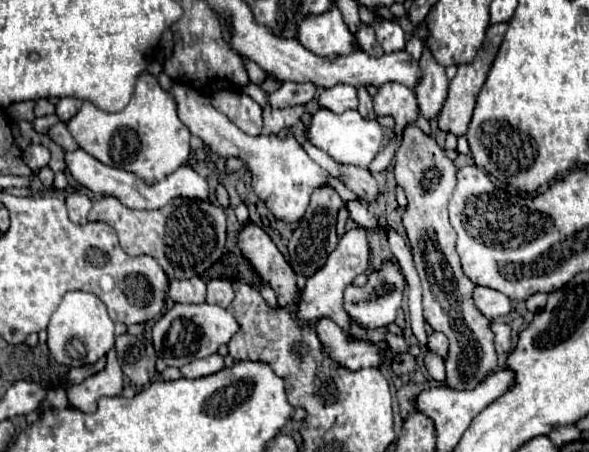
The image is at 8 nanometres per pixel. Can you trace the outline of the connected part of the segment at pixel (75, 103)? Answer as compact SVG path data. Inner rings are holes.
M65 97L65 99L61 99L59 103L57 103L57 109L55 109L55 113L57 113L57 117L63 121L63 123L67 123L71 117L75 117L75 113L79 111L79 107L81 107L81 99L69 99L69 97Z

